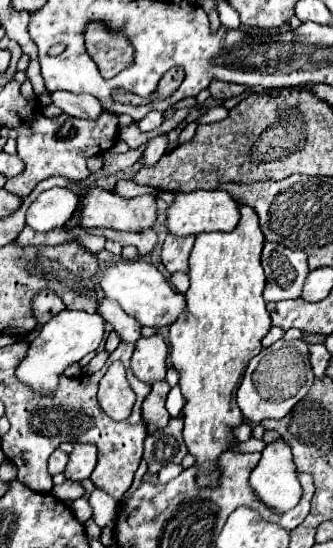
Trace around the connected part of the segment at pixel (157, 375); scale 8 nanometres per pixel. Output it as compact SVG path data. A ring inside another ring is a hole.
M154 334L150 338L142 336L136 342L136 350L132 354L134 376L146 384L164 380L166 356L168 356L168 342L162 338L162 334Z

